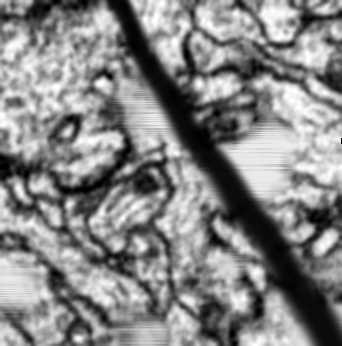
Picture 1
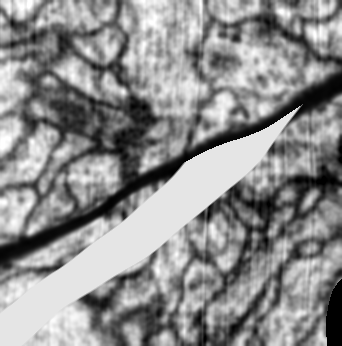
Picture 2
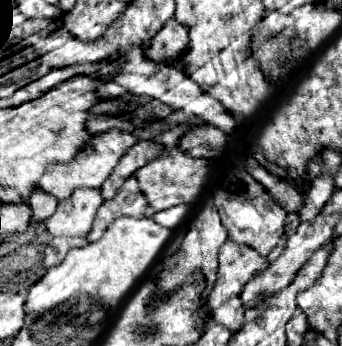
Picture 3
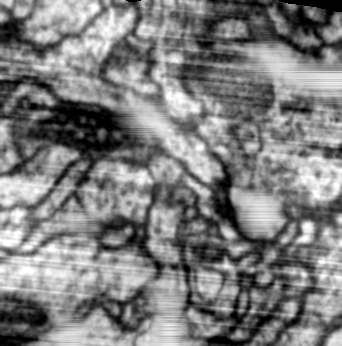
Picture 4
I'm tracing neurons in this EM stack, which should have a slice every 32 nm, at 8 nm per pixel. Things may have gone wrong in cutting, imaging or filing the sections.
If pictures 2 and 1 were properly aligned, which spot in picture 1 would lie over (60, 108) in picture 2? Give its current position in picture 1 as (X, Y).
(238, 120)

